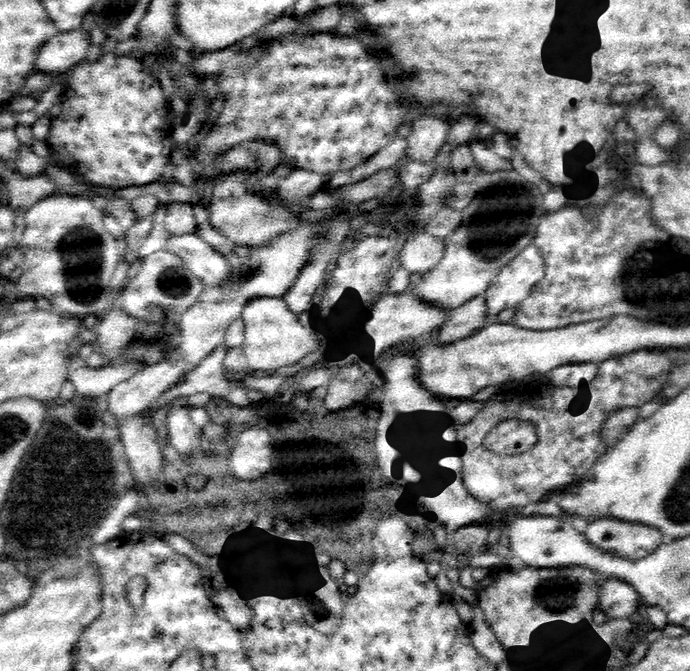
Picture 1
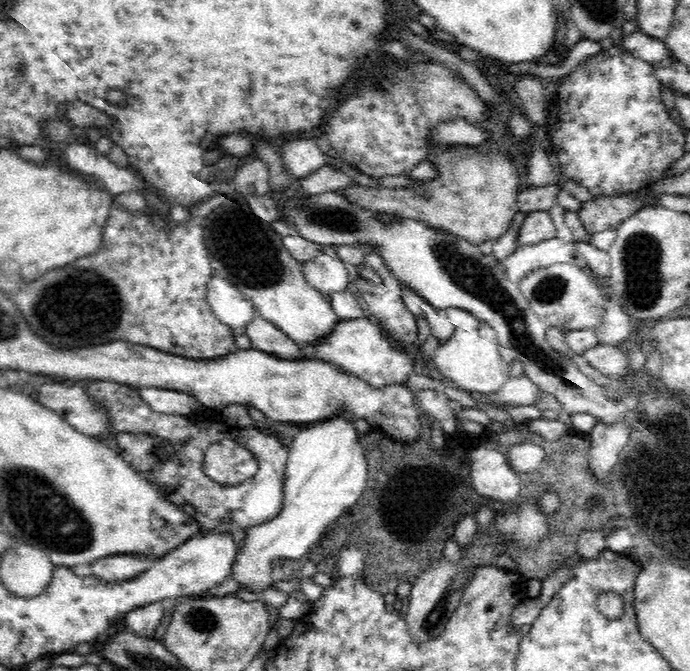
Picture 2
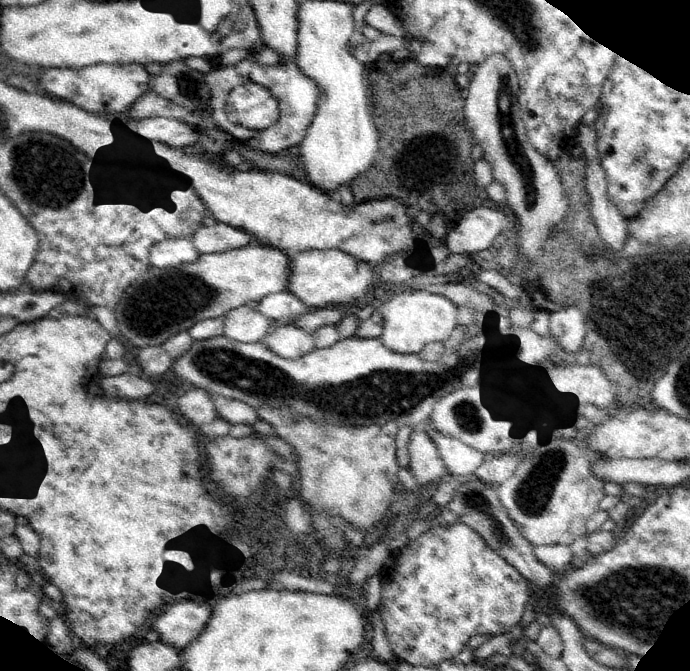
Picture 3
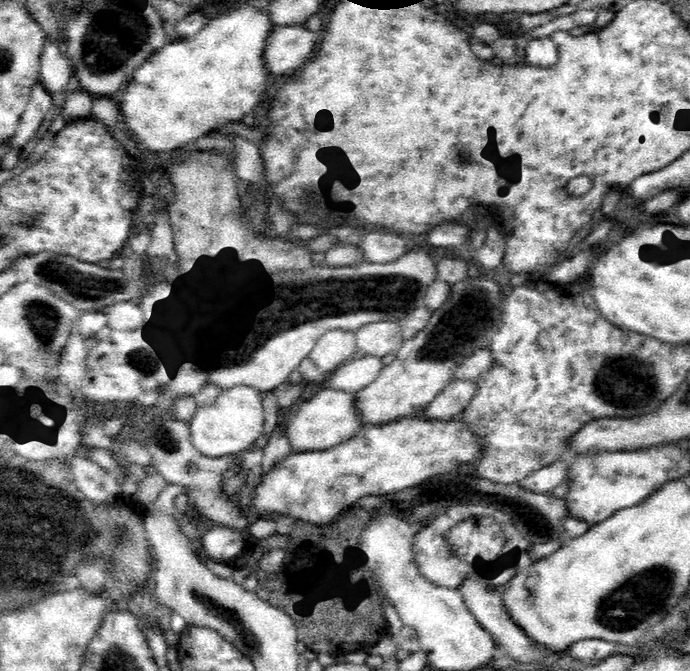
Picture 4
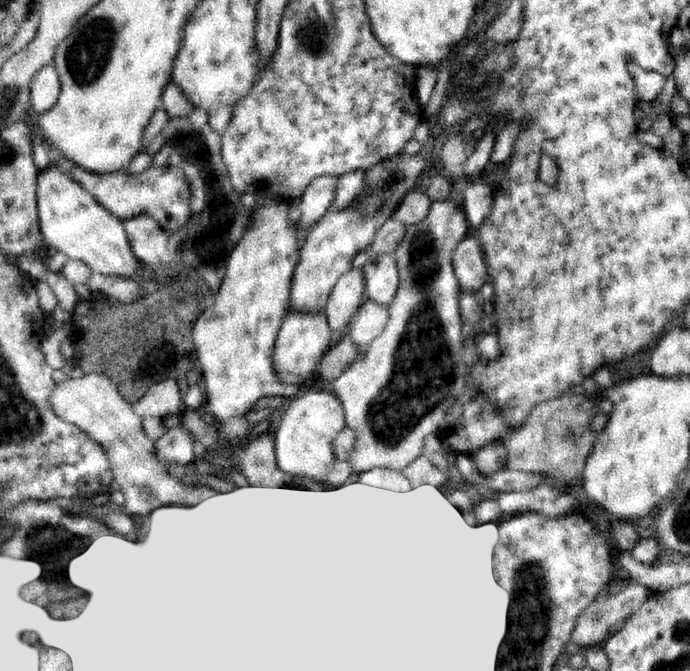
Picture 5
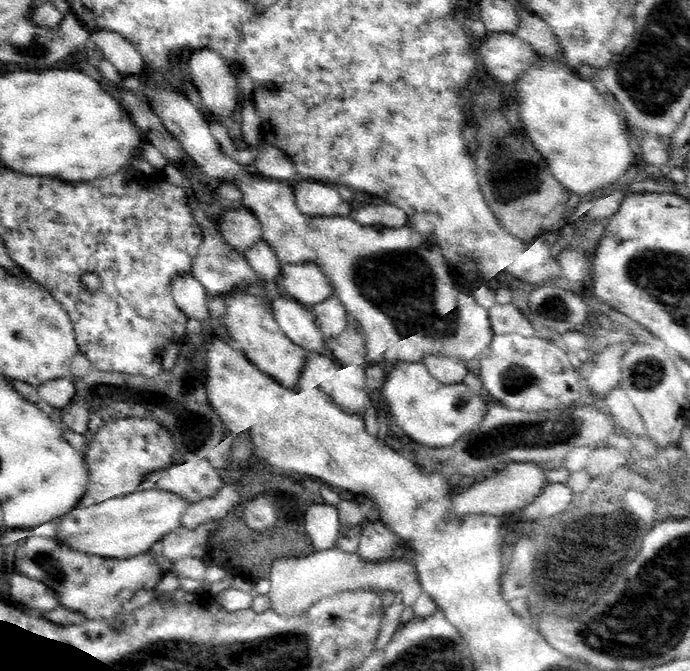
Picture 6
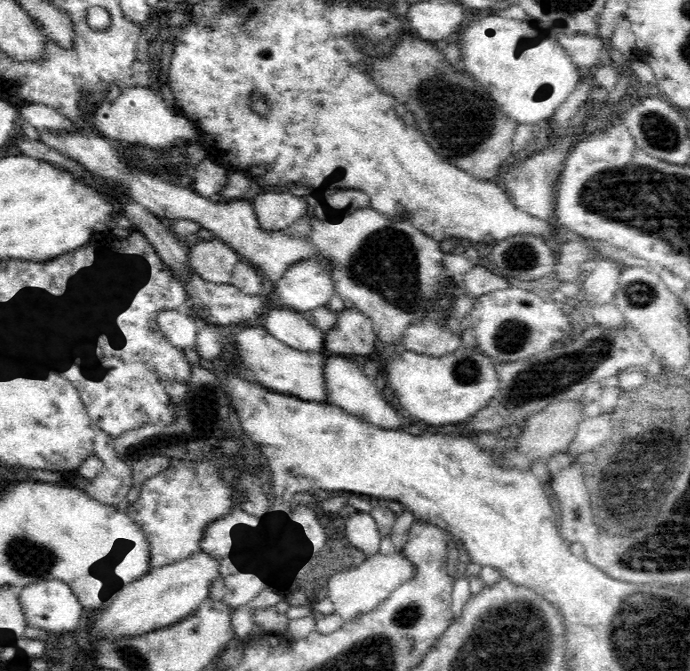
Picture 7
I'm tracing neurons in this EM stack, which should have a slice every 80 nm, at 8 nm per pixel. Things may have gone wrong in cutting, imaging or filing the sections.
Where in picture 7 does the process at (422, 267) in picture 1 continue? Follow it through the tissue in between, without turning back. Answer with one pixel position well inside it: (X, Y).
(308, 286)

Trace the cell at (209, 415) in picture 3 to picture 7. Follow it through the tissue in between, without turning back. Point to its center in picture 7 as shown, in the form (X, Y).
(277, 209)

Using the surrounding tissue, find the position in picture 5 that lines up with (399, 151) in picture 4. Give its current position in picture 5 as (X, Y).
(565, 241)

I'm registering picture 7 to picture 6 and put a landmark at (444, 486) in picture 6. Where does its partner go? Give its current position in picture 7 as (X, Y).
(477, 458)

